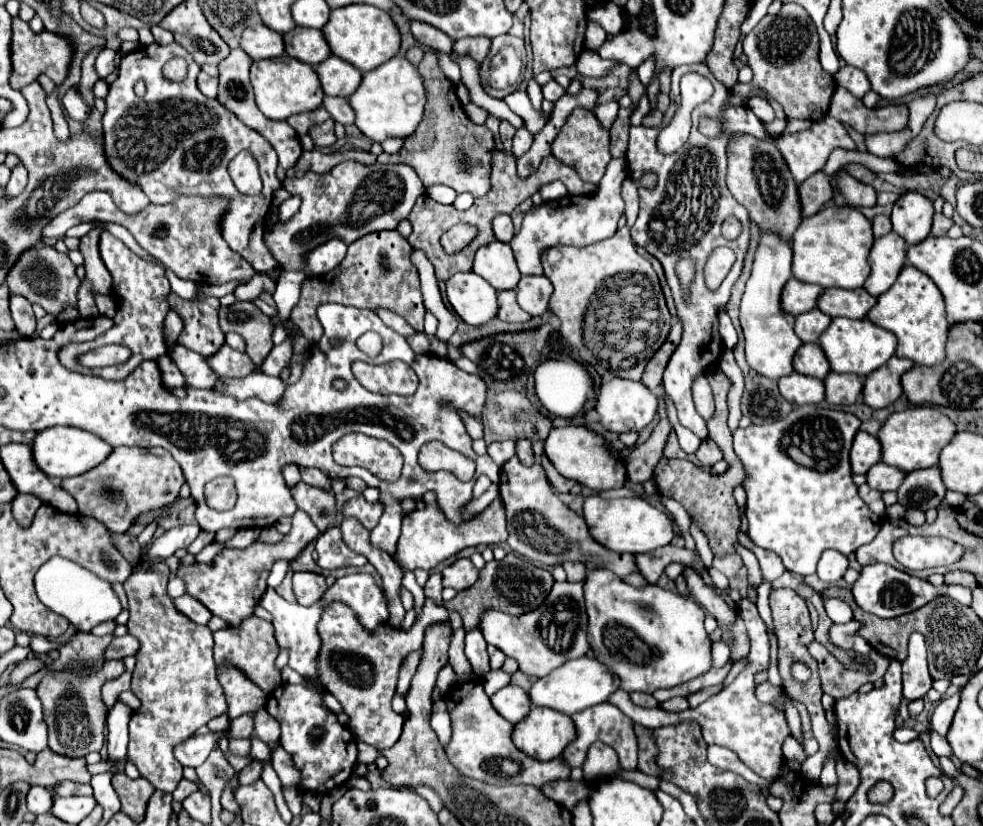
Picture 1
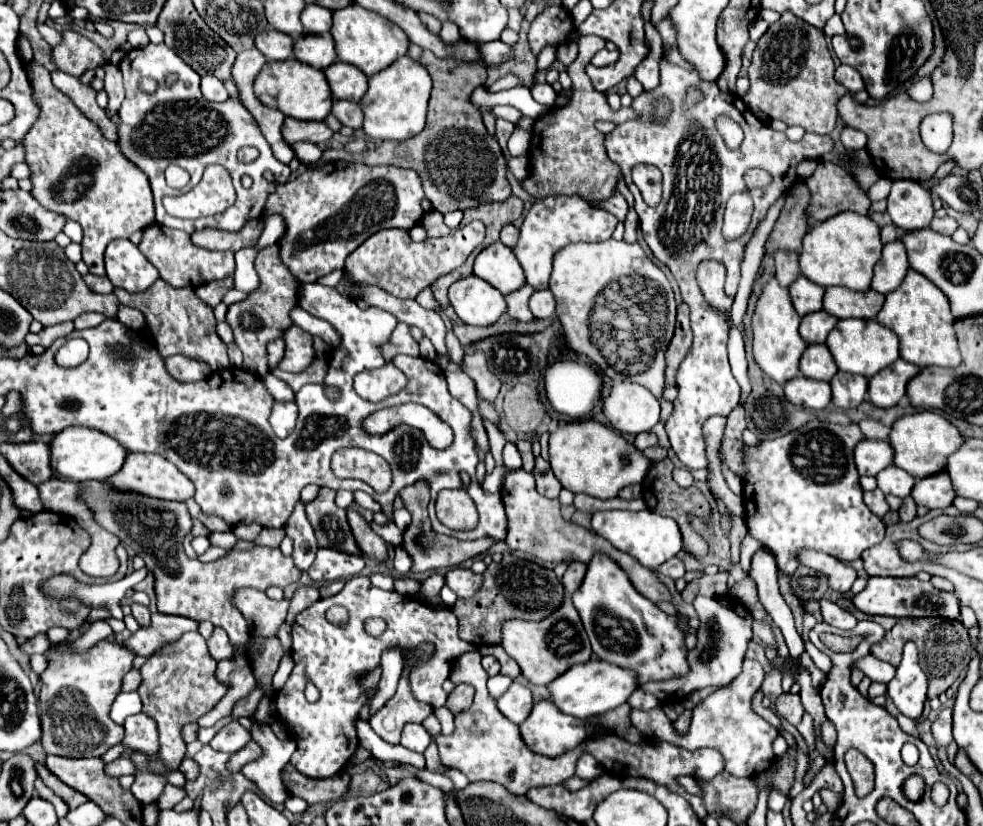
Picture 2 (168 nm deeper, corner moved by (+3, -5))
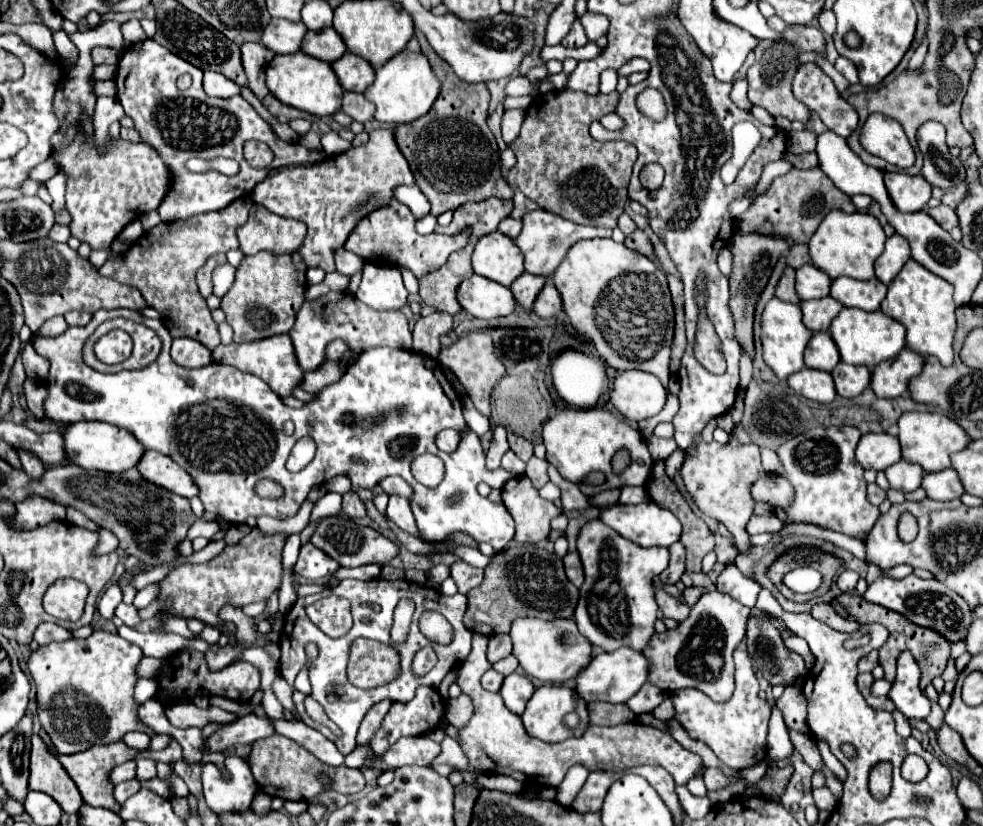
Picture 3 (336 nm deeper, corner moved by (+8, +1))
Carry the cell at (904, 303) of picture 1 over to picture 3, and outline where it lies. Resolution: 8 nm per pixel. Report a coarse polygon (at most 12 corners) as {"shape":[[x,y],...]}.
{"shape":[[916,260],[880,310],[906,348],[952,364],[954,288]]}

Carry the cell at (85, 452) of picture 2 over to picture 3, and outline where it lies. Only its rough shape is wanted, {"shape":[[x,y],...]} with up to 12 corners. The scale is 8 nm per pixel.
{"shape":[[108,422],[62,432],[66,458],[86,470],[124,472],[144,448]]}

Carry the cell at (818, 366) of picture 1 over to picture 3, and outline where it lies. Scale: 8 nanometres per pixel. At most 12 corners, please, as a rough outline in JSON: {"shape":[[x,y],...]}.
{"shape":[[828,332],[814,334],[804,352],[806,368],[828,368],[840,362]]}

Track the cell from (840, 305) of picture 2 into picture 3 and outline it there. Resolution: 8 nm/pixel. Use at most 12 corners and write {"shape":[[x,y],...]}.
{"shape":[[836,278],[830,296],[874,312],[886,296],[880,280]]}

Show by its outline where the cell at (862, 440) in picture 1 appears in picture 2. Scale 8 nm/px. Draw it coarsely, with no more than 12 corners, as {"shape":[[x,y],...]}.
{"shape":[[861,440],[855,464],[861,476],[877,476],[893,464],[883,440]]}

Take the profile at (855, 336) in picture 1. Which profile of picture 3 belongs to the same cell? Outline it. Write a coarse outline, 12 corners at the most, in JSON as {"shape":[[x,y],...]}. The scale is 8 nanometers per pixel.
{"shape":[[842,308],[830,324],[840,360],[874,368],[904,344],[880,310]]}

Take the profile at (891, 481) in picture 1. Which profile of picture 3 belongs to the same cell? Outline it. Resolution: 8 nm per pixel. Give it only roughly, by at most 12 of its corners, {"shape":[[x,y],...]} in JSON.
{"shape":[[900,460],[886,468],[890,488],[912,492],[920,488],[924,470]]}

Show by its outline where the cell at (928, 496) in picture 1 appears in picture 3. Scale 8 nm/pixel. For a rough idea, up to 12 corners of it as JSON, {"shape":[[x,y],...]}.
{"shape":[[952,468],[924,474],[932,500],[960,498],[964,488]]}

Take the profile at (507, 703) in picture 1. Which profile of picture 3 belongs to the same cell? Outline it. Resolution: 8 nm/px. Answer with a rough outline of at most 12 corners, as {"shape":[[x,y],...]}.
{"shape":[[522,674],[504,678],[500,696],[506,708],[522,714],[534,694]]}

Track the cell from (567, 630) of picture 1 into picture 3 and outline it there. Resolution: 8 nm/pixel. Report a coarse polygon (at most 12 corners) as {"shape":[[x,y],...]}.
{"shape":[[516,618],[512,654],[542,682],[592,660],[572,618]]}

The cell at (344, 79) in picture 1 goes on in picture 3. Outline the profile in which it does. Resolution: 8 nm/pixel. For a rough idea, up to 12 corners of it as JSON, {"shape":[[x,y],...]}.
{"shape":[[350,52],[332,62],[346,92],[364,92],[374,68]]}

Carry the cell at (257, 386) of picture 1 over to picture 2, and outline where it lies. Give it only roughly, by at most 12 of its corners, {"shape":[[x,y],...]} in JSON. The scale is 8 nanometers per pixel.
{"shape":[[275,402],[271,426],[279,438],[293,432],[295,402]]}

